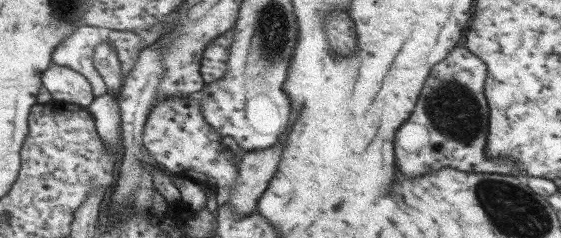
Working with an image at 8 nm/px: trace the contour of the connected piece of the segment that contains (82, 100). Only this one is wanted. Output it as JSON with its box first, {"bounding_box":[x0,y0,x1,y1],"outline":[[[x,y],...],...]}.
{"bounding_box":[44,63,97,108],"outline":[[[56,63],[51,65],[51,69],[45,71],[44,86],[54,100],[80,104],[88,108],[97,97],[94,87],[83,73]]]}

